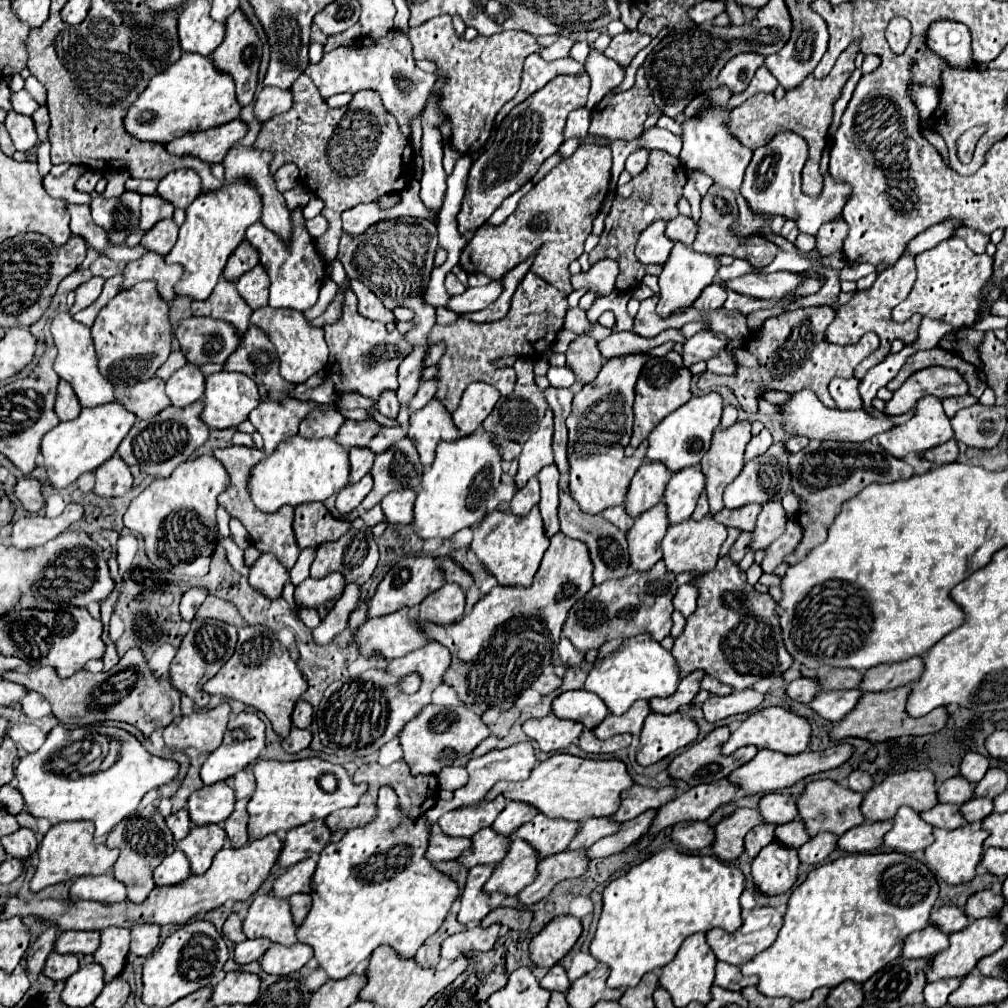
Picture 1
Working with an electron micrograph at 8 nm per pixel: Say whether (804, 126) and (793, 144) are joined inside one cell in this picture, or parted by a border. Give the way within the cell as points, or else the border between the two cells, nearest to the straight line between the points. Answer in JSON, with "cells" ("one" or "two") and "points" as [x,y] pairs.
{"cells":"two","points":[[753,151],[768,144],[779,132],[793,131],[803,137],[806,140],[808,150],[801,175],[802,191],[812,196]]}

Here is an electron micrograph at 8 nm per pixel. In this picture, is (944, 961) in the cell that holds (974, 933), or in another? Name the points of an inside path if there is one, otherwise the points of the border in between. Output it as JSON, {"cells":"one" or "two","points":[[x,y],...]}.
{"cells":"one","points":[[956,962]]}

